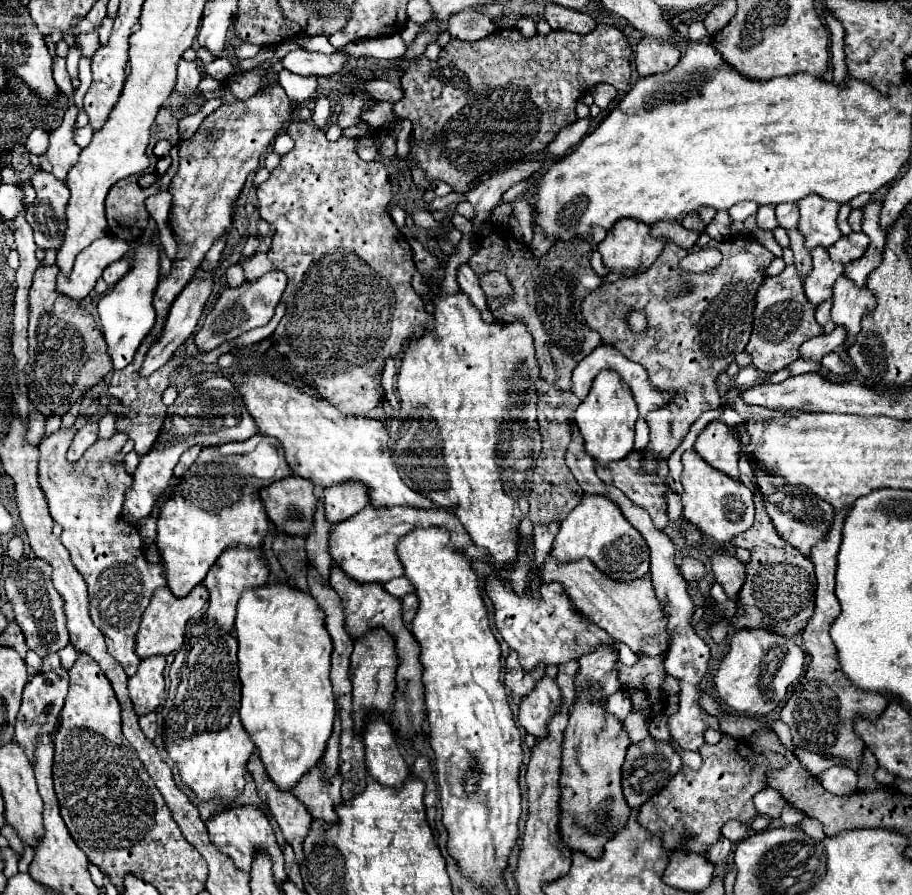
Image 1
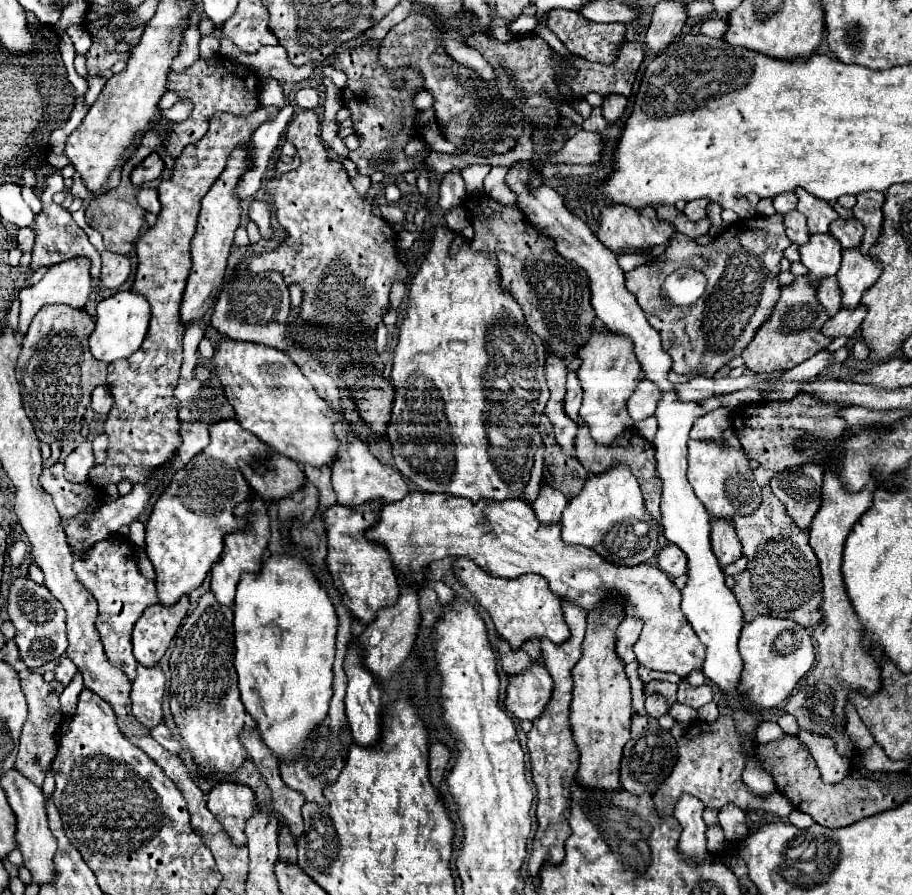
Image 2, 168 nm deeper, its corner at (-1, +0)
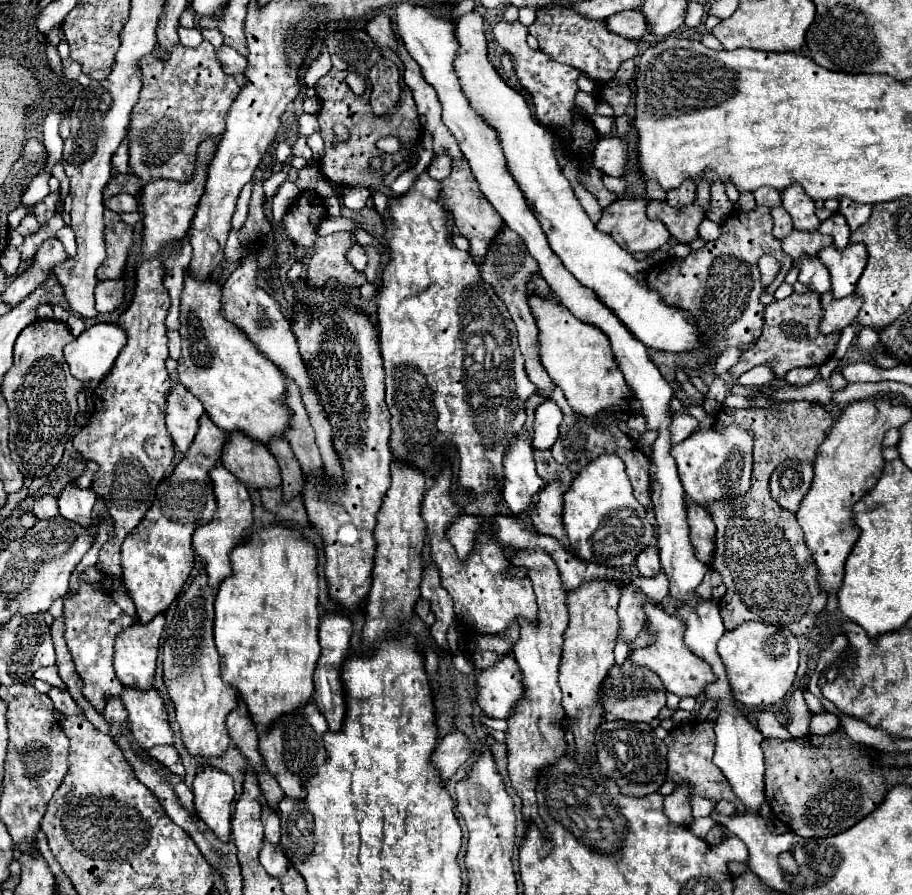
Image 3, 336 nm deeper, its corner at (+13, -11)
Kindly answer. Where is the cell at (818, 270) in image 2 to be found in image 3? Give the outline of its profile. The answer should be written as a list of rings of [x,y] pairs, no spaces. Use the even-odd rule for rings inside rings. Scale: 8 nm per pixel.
[[[793,230],[789,236],[785,236],[783,242],[783,250],[793,258],[799,260],[803,254],[809,256],[817,256],[817,252],[829,244],[833,244],[833,238],[821,234],[819,230],[813,232],[801,232],[801,230]]]

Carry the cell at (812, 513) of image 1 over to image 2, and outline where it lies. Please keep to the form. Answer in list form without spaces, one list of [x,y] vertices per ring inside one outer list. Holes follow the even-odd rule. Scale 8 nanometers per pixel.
[[[807,463],[779,471],[769,481],[773,495],[785,505],[787,515],[803,531],[809,531],[815,513],[821,507],[823,467]]]

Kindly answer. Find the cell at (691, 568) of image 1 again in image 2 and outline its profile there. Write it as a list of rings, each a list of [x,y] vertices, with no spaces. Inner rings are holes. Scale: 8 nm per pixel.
[[[667,545],[659,551],[659,569],[669,573],[671,577],[687,575],[687,555],[679,547]]]

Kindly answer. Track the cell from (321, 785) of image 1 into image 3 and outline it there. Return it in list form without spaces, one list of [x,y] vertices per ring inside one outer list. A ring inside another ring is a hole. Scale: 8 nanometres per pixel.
[[[309,700],[305,706],[283,714],[279,720],[275,720],[267,732],[259,736],[259,752],[265,758],[267,770],[275,776],[279,786],[283,788],[285,796],[291,798],[303,798],[303,782],[309,780],[317,772],[317,768],[325,762],[325,746],[323,746],[323,734],[327,732],[327,720],[317,708],[313,700]]]

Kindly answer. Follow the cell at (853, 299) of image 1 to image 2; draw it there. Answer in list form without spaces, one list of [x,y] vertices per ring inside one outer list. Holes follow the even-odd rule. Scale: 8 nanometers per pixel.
[[[843,249],[843,261],[837,279],[843,291],[841,307],[855,309],[859,307],[863,293],[877,283],[879,265],[871,257],[863,257],[859,249]]]

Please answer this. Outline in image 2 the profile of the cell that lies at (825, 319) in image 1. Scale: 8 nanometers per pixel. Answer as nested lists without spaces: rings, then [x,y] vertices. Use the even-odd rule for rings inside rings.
[[[835,277],[823,281],[823,285],[819,285],[817,289],[817,299],[819,303],[825,307],[827,315],[833,317],[837,311],[839,311],[839,301],[841,301],[841,289],[839,289],[839,283]]]

